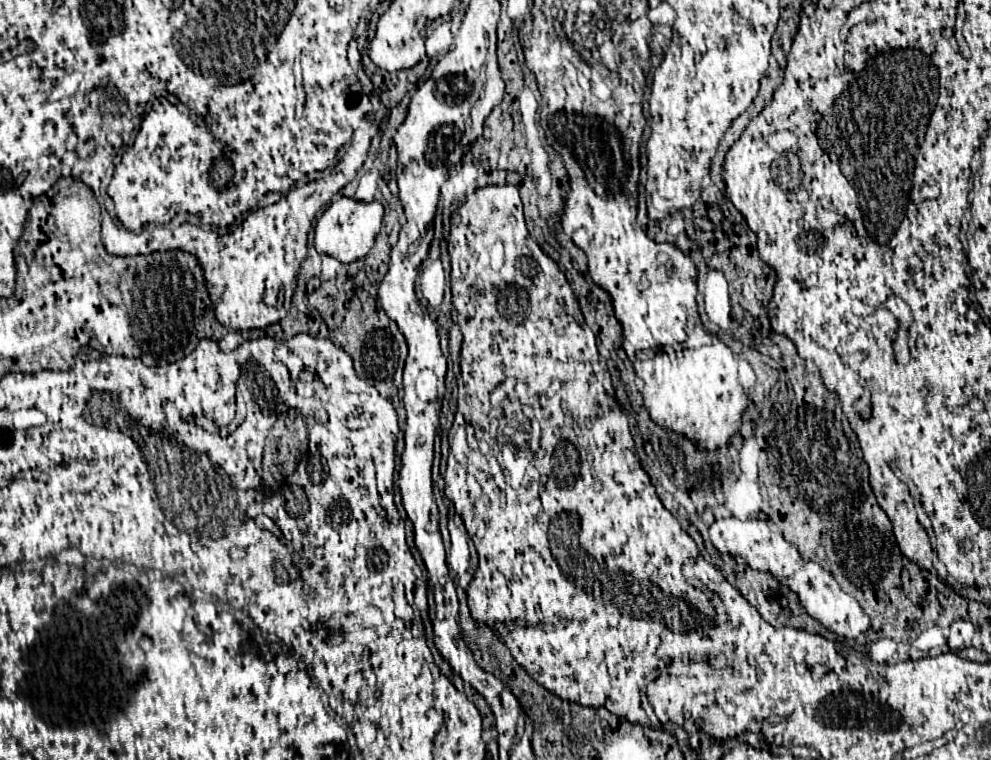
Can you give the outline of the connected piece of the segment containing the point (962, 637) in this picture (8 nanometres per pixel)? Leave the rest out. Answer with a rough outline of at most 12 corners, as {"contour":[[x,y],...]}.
{"contour":[[971,622],[951,624],[949,648],[969,648],[975,628]]}

